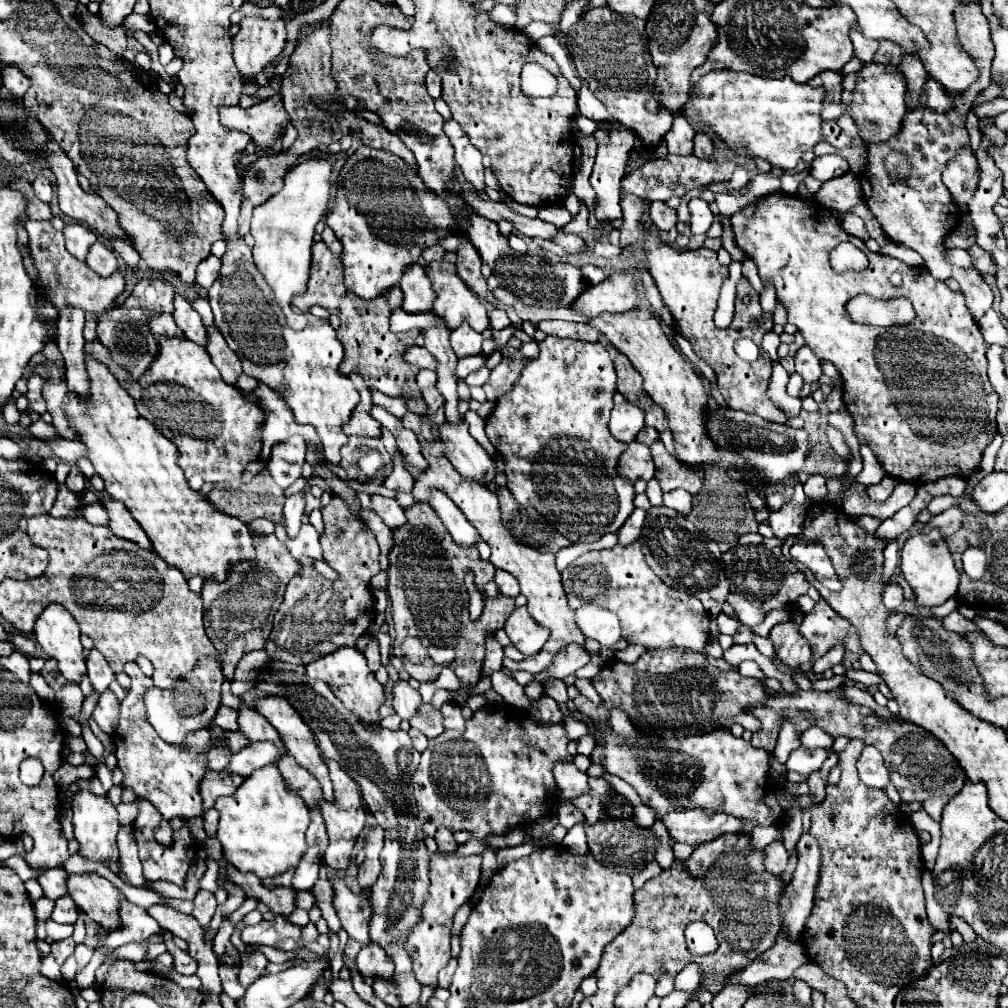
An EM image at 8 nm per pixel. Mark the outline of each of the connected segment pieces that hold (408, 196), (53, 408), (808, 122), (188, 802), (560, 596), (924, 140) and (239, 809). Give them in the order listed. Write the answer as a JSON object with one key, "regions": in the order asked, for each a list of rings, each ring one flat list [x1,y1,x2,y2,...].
{"regions":[[[362,145,346,159,338,175,338,191,336,191,334,205,326,217,326,223,344,245,340,257,344,265,346,287,362,299,376,299,384,295,388,289,398,287,402,275,412,263,426,265,422,257,424,249,452,235,454,219,448,203,438,193,430,191,408,163,404,163,392,153]],[[54,341,46,343,44,355,52,381,44,385,42,395,52,415,52,425,62,438,88,445,87,458,104,479,106,493,130,509,150,537,154,551,168,565,178,567,186,579,190,575,224,579,230,563,254,557,250,529,240,519,216,511,204,495,190,489,182,469,176,465,174,443,154,423,138,415,134,399,104,363,86,359,92,399,90,403,78,403,78,397,70,395,64,385,64,361]],[[722,69,722,71,706,73,696,85,692,85,692,93,694,93,694,99,690,99,684,105,684,109,692,117,700,117,700,121,712,133,716,133,728,145,728,149,732,149,740,157,748,157,748,159,760,157,772,165,786,169,786,167,796,167,802,153,812,151,814,145,824,141,824,135,822,135,824,121,820,117,824,97,826,97,824,87,812,87,808,83,794,83,790,77,770,79,770,77,758,77,752,73]],[[126,663,124,672,130,677,131,685,126,699,120,705,120,725,114,733,116,759,118,767,124,771,124,785,132,787,138,797,148,799,166,819,174,815,182,819,202,815,202,797,200,797,200,781,208,771,206,753,210,751,210,733,208,729,200,729,189,733,186,747,174,747,158,737,154,727,144,721,144,693,152,687,152,679,146,677,136,663]],[[438,439,428,441,428,469,422,471,420,477,414,479,414,487,412,487,414,499,418,503,428,503,428,495,432,491,442,491,458,505,458,509,466,515,466,519,470,519,470,523,478,529,482,539,490,545,490,549,492,549,490,563,496,569,504,569,518,579,520,593,528,599,528,603,526,603,528,613,542,627,550,629,550,639,544,645,546,651,552,649,558,653,568,643,584,643,584,635,574,621,576,613,566,603,566,593,564,593,562,583,560,583,560,573,554,567,554,555,552,553,540,553,536,549,530,549,528,545,520,545,502,525,500,505,498,505,496,493,492,493,488,487,482,487,482,483,470,483,470,479,462,479,454,471,452,463,444,451,446,451,446,447,442,441,438,441]],[[960,7,958,9,958,35,962,35,962,43,966,43,966,51,978,59,980,77,978,83,962,95,962,99,946,99,944,86,935,79,928,78,924,87,922,103,916,111,906,113,902,127,896,135,892,135,884,143,868,145,868,161,864,173,860,177,866,205,878,219,882,231,890,237,890,241,906,245,922,255,924,267,936,279,954,277,964,293,965,303,972,317,978,321,992,307,992,291,984,283,982,275,975,269,962,269,948,263,948,249,944,245,944,237,952,233,960,223,960,209,954,201,950,201,950,191,942,183,942,169,956,159,962,147,970,145,970,135,964,127,964,119,968,109,976,99,976,91,984,91,990,85,990,63,994,59,994,45,990,41,990,27,980,7]],[[276,765,262,767,262,769,254,771,250,777,244,779,244,783,238,787,238,791,232,797,218,799,214,807,220,813,218,841,222,843,224,857,234,867,238,867,240,871,252,871,260,879,274,877,274,875,280,875,280,873,288,871,290,867,296,867,300,863,302,855,308,849,308,845,306,845,306,829,310,825,310,811,308,811,304,799,294,795,294,791,290,791,286,787,286,783,284,783,280,771,276,769]]]}

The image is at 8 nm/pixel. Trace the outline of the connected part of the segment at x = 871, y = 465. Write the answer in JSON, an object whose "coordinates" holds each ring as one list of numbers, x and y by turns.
{"coordinates":[[860,445,860,455,862,455,862,471,858,473,856,481,864,487,870,487,874,485,878,479,882,479,886,475,886,471,882,469,882,465,878,463,878,459,874,457,872,449,868,445]]}

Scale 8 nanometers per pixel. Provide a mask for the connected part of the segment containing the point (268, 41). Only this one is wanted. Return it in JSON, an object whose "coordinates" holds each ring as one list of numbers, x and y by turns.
{"coordinates":[[260,15,248,17,240,23,240,31,234,37,234,61,244,77,250,81,254,73,262,71,266,63,282,53,286,45,284,21,268,21]]}

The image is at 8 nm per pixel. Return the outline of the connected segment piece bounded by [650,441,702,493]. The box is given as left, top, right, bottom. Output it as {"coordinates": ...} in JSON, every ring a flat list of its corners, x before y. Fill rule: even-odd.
{"coordinates":[[654,441,650,445,654,463,656,463,656,473,654,477,658,479,662,491,672,491,672,489,686,489,690,493,698,493,702,487,702,475,696,469,688,469,684,463,680,463,674,455,670,455,660,441]]}

